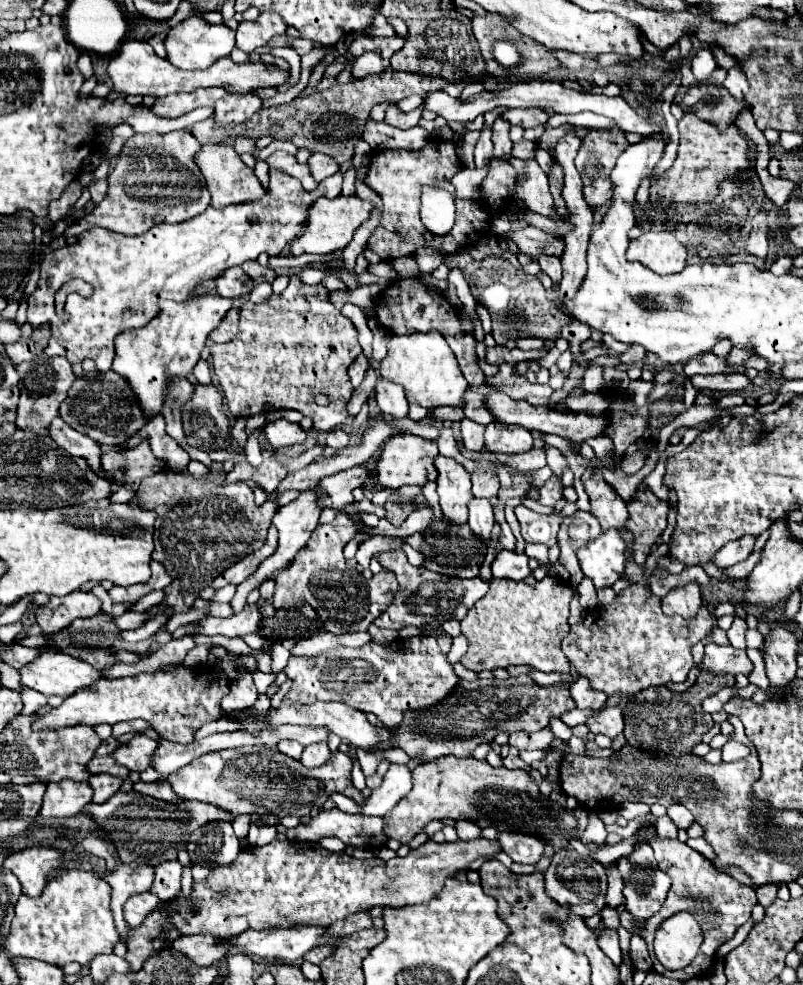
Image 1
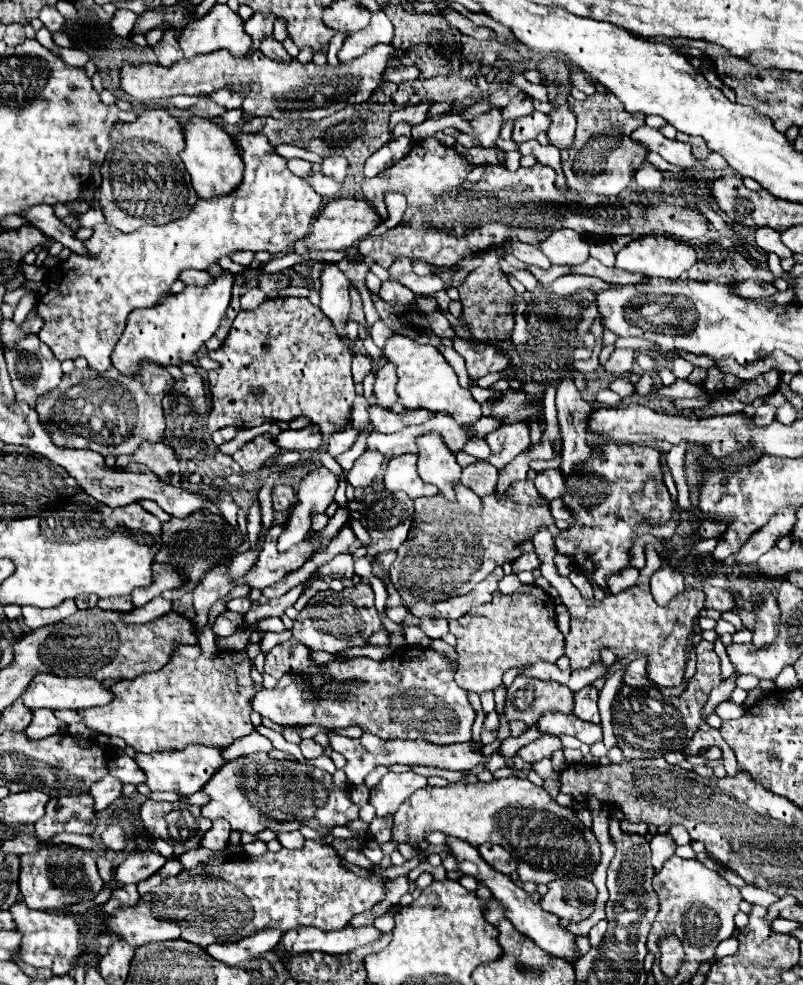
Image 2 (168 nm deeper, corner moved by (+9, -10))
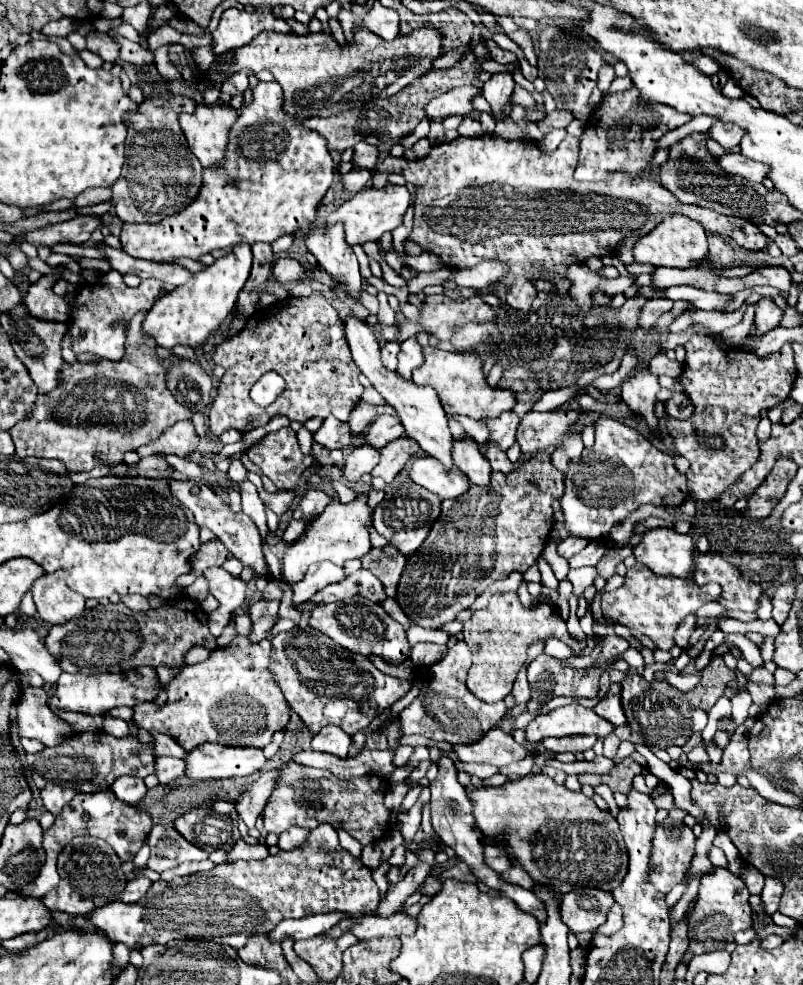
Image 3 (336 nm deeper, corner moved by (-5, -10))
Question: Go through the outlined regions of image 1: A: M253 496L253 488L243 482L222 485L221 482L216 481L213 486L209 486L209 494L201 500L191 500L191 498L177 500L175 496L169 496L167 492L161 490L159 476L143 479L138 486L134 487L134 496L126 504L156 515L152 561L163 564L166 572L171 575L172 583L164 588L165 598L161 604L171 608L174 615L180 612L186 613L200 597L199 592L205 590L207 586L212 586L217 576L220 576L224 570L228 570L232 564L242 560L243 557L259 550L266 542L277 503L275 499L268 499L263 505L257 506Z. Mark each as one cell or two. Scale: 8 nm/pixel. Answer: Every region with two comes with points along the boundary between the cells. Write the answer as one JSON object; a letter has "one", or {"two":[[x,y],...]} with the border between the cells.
{"A":"one"}

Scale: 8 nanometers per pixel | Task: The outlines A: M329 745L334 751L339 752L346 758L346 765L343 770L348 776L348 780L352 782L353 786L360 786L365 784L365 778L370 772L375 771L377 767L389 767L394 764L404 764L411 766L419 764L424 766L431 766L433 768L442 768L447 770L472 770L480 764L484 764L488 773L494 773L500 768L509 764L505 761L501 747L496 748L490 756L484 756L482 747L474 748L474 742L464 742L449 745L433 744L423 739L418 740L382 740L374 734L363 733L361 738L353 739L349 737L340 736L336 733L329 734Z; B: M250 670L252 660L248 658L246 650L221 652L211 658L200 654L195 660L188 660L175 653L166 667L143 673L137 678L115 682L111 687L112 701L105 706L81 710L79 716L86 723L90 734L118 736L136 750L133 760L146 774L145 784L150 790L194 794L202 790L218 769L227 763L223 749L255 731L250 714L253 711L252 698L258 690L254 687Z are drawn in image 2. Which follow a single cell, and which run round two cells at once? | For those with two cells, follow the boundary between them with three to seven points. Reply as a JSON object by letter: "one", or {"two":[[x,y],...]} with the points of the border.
{"A":"one","B":{"two":[[223,748],[194,742],[174,750],[137,753]]}}

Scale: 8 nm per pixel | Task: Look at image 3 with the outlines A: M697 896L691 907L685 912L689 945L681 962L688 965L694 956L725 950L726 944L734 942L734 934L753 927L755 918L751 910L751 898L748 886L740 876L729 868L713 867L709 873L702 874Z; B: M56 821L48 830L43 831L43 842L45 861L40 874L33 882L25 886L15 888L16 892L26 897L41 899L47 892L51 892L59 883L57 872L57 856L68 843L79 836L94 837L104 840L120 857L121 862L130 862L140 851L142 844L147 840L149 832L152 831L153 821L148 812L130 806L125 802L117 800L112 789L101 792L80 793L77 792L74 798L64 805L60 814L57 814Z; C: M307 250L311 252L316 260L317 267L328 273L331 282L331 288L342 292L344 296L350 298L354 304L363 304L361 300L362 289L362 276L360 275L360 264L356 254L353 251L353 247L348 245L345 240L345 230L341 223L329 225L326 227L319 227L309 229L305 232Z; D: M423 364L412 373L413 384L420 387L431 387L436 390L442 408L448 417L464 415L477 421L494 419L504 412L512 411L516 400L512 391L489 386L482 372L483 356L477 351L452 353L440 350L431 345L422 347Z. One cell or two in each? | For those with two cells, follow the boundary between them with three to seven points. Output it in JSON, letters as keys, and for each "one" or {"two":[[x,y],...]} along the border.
{"A":"one","B":"one","C":"one","D":"one"}

